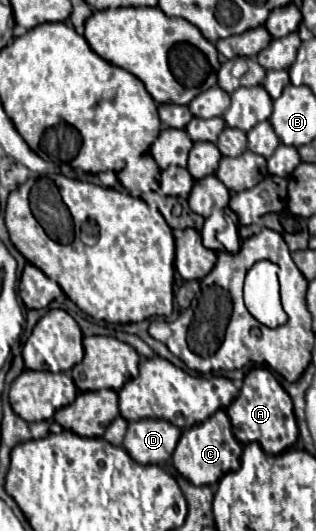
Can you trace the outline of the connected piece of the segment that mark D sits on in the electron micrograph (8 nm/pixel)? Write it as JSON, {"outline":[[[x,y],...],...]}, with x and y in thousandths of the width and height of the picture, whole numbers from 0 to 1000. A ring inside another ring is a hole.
{"outline":[[[437,791],[405,795],[392,821],[392,847],[437,874],[519,874],[570,825],[570,810],[525,791]]]}

